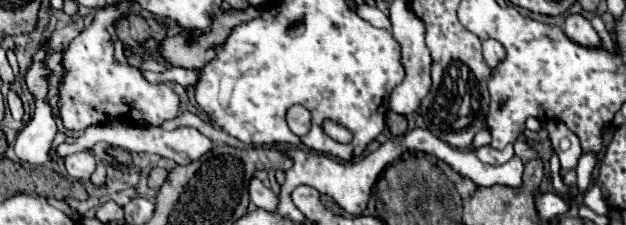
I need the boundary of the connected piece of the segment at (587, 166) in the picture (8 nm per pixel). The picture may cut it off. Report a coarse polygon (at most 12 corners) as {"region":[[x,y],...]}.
{"region":[[583,153],[577,168],[577,190],[581,196],[591,184],[595,154]]}

